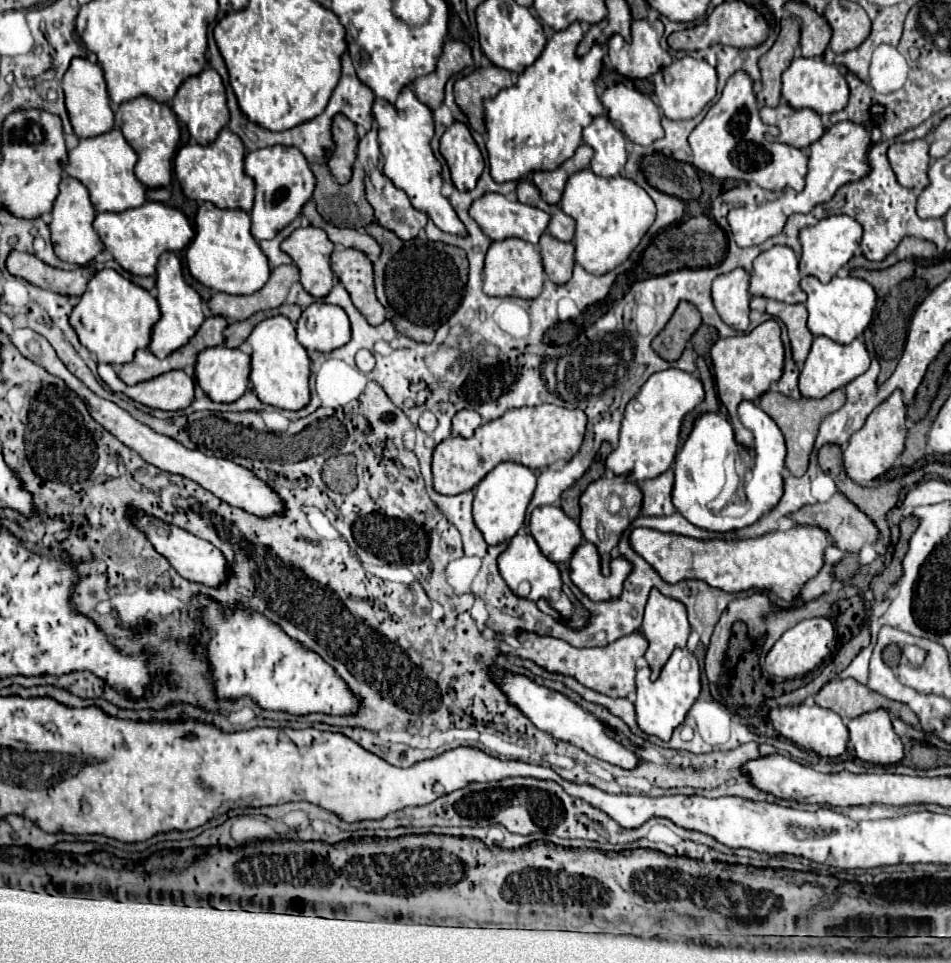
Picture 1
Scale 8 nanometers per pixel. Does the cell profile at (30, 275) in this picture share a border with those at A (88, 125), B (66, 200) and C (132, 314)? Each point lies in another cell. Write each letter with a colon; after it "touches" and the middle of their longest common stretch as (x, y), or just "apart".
A: apart
B: touches (84, 265)
C: touches (87, 283)

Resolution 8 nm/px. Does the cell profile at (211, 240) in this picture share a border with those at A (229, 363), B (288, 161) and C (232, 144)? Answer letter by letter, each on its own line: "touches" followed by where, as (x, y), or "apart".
A: apart
B: touches (250, 229)
C: touches (225, 208)

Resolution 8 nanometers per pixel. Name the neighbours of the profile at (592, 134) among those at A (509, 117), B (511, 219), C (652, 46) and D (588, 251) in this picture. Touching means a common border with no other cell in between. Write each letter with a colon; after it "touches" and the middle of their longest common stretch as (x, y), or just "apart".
A: touches (588, 124)
B: apart
C: apart
D: touches (604, 176)

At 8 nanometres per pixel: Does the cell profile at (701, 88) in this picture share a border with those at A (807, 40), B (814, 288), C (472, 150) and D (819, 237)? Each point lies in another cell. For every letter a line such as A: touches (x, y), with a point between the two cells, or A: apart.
A: apart
B: apart
C: apart
D: apart

